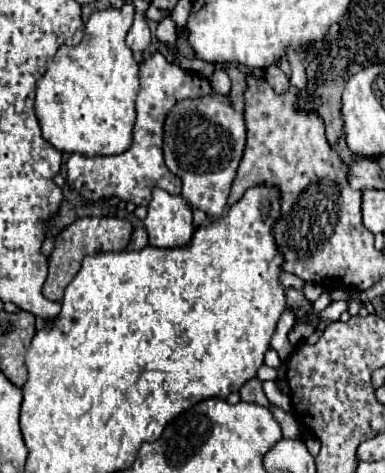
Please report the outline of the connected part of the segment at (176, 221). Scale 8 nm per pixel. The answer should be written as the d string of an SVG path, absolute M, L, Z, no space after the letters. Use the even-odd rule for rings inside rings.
M155 188L147 210L145 228L149 234L149 246L175 248L191 242L191 208L183 196L171 196L165 190Z

